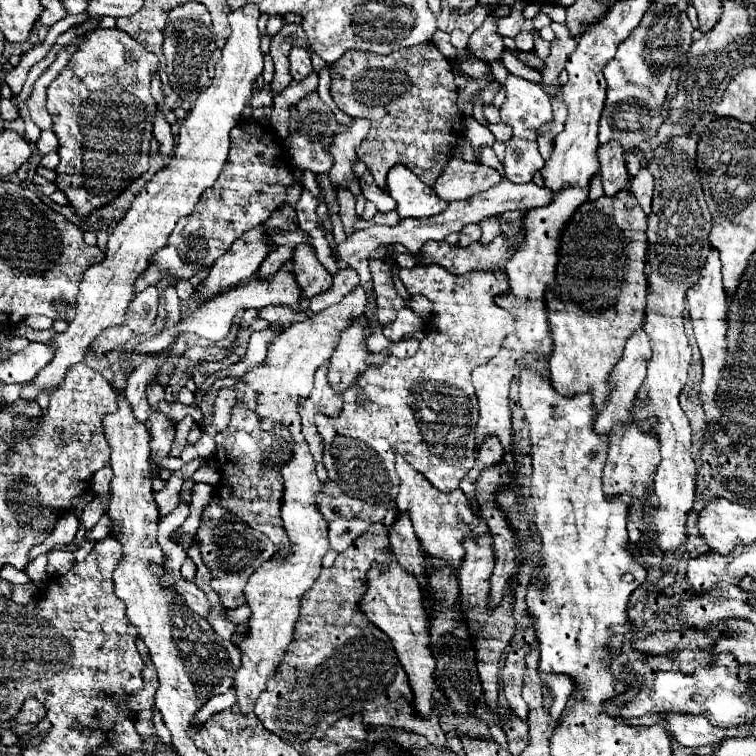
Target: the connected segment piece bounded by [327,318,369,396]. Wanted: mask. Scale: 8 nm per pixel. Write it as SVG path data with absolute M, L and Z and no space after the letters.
M359 318L357 324L353 324L351 328L347 328L341 334L341 342L337 346L337 350L333 352L331 360L329 360L329 384L333 386L333 390L341 396L345 390L349 390L351 386L357 384L359 374L363 374L363 370L367 368L365 364L365 356L369 354L365 344L363 344L363 326L365 326L365 318Z

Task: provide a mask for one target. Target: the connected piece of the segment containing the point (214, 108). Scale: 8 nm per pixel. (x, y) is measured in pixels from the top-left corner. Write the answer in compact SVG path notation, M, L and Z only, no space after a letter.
M247 4L229 14L233 32L223 48L221 60L215 66L215 78L211 86L199 94L199 98L195 100L195 108L183 120L179 144L175 146L171 162L163 170L159 170L131 202L131 208L125 212L125 216L119 220L109 236L105 260L85 272L77 294L77 314L63 334L55 334L47 342L55 348L55 356L41 370L41 374L33 378L33 382L27 382L21 388L21 400L37 402L39 394L57 390L57 386L61 386L61 382L65 380L67 370L73 364L83 362L83 358L91 354L91 344L101 334L101 330L125 320L129 302L135 296L137 276L149 266L149 258L167 242L177 220L191 214L193 206L201 198L201 192L215 184L229 154L229 132L251 100L253 80L263 72L263 54L259 50L261 36L257 30L259 16L261 14L257 4Z

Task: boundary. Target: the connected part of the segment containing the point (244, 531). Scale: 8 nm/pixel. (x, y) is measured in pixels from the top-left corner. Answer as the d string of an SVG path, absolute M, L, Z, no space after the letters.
M213 500L203 510L203 520L201 520L201 526L197 530L197 538L199 538L199 548L203 554L203 560L213 574L211 588L219 594L223 606L233 610L233 608L245 604L243 588L245 588L249 576L253 574L253 570L259 564L263 564L265 560L269 560L271 556L277 554L277 546L265 534L261 534L245 524L231 522L229 514L231 514L229 510L221 508L221 502Z

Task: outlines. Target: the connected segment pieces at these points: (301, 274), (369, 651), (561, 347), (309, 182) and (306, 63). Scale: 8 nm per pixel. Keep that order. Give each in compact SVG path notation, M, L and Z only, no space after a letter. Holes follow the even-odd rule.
M301 244L293 254L293 272L301 288L301 296L311 300L313 296L327 292L333 286L333 276L321 266L313 246Z
M383 520L369 526L331 568L321 568L315 586L301 600L301 616L287 654L255 704L263 726L285 742L307 742L315 730L325 732L341 716L361 714L367 726L409 730L425 736L437 750L447 748L437 708L429 718L415 716L407 674L389 638L359 610L367 572L373 564L389 566L389 546L389 524Z
M629 190L615 196L585 202L567 224L559 250L557 286L561 294L547 292L547 316L555 340L549 358L551 384L561 396L589 392L597 416L609 398L609 374L619 362L625 342L645 318L645 250L647 216ZM635 266L643 266L643 276L635 278Z
M309 170L303 171L303 186L308 189L314 197L318 199L319 204L323 201L323 197L317 188L317 183L315 181L315 174L309 172Z
M293 48L289 54L289 62L291 62L291 76L295 82L301 82L303 78L307 78L309 72L313 70L311 54L307 48Z

